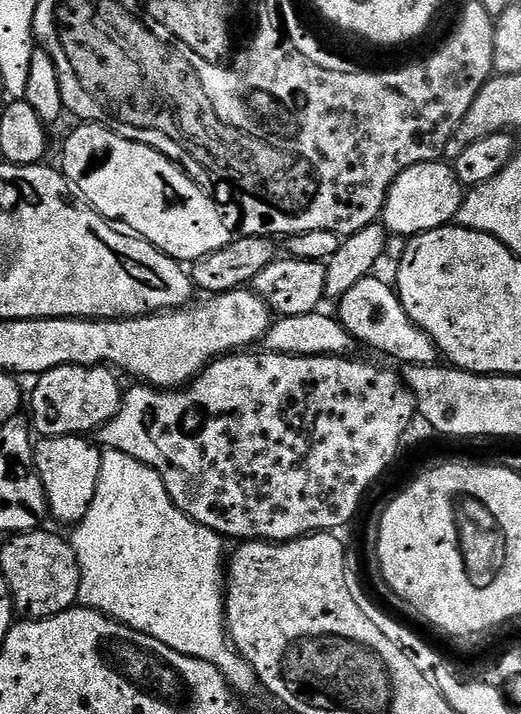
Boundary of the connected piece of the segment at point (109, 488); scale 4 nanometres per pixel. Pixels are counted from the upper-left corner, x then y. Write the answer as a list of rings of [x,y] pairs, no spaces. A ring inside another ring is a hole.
[[[107,450],[101,455],[100,469],[98,470],[98,490],[94,490],[94,502],[90,502],[90,510],[86,510],[86,518],[82,518],[79,524],[75,525],[71,529],[72,536],[70,535],[70,543],[74,554],[78,558],[78,570],[80,571],[80,585],[78,586],[78,601],[83,607],[100,612],[104,616],[108,616],[112,620],[116,620],[119,624],[124,624],[128,628],[134,629],[136,632],[146,634],[150,638],[158,638],[158,642],[162,642],[166,646],[170,646],[170,650],[178,650],[178,654],[183,656],[189,656],[190,658],[198,658],[202,662],[210,662],[210,666],[218,666],[218,670],[226,678],[226,682],[232,687],[232,691],[239,694],[241,697],[248,696],[255,688],[258,688],[258,681],[256,678],[256,672],[246,661],[242,659],[240,653],[236,651],[232,646],[231,640],[228,638],[228,630],[226,627],[226,621],[224,618],[224,597],[226,595],[226,552],[224,556],[224,544],[226,545],[225,537],[219,536],[214,530],[210,530],[206,526],[202,526],[198,522],[194,522],[187,514],[182,510],[176,508],[176,503],[170,498],[170,494],[166,490],[166,486],[162,482],[162,478],[157,474],[153,468],[146,466],[142,462],[138,462],[138,458],[130,458],[130,454],[122,454],[118,450]]]

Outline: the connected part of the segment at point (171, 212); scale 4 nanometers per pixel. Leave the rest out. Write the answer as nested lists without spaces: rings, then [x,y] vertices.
[[[84,122],[76,127],[80,128],[74,129],[64,144],[62,171],[73,189],[105,220],[119,222],[129,233],[139,236],[141,240],[148,240],[167,256],[181,262],[202,260],[222,250],[233,240],[234,232],[228,229],[223,214],[208,197],[211,195],[158,150],[122,138],[103,124]]]

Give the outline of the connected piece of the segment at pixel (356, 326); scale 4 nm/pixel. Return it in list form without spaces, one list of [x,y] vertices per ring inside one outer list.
[[[368,275],[338,300],[338,319],[341,326],[363,347],[365,344],[392,360],[401,360],[401,365],[436,364],[436,343],[412,321],[410,314],[406,314],[395,287],[389,281],[387,284],[386,281],[379,280],[377,276]]]

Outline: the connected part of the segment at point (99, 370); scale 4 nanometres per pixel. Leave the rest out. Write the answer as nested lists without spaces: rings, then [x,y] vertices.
[[[71,364],[43,373],[32,392],[31,427],[44,438],[95,433],[120,408],[122,387],[115,375],[107,367],[87,364]]]

